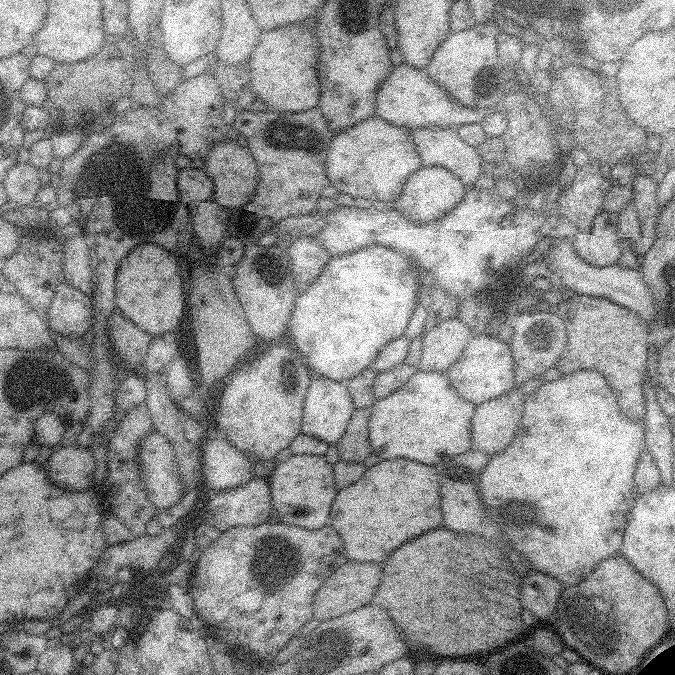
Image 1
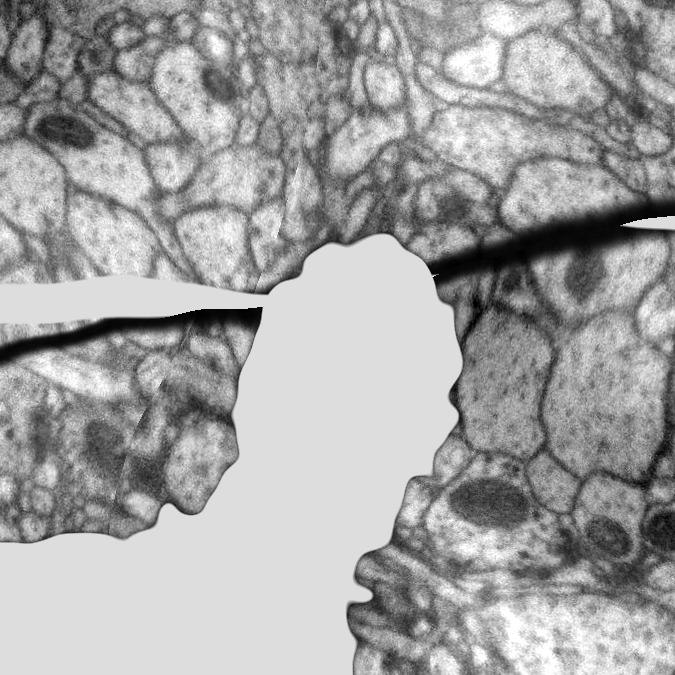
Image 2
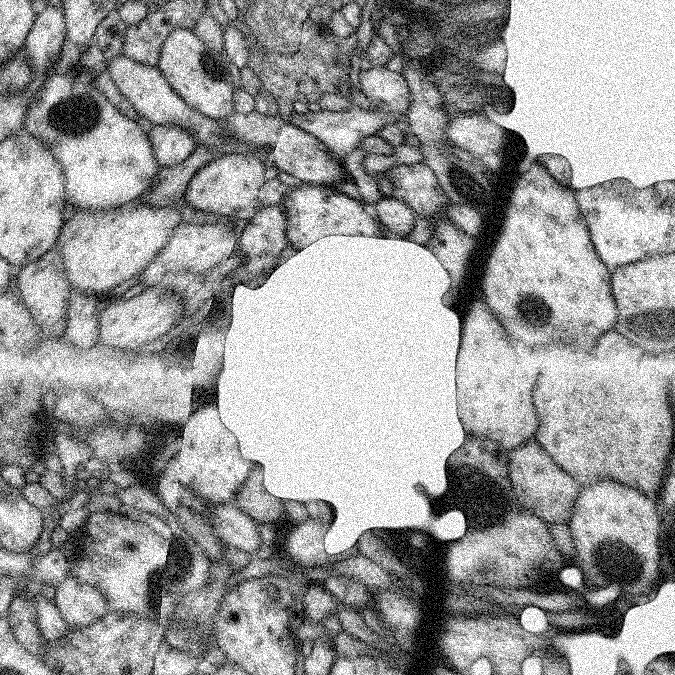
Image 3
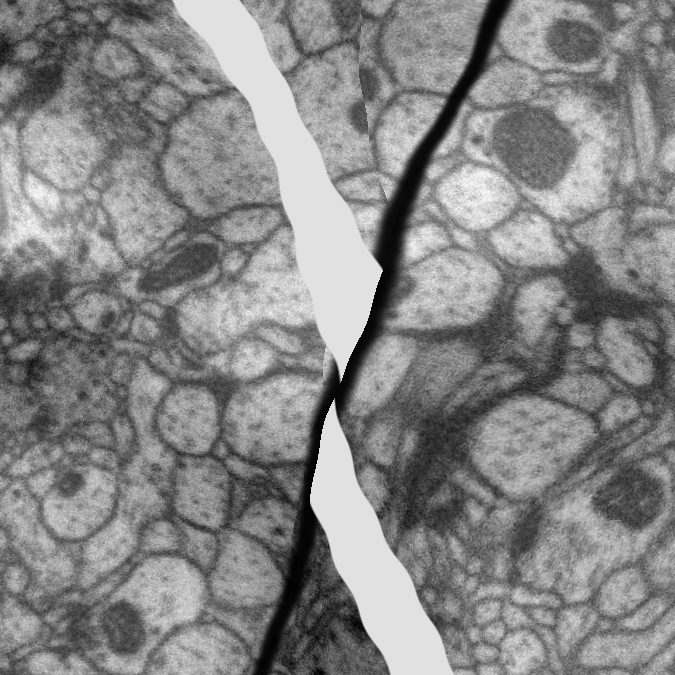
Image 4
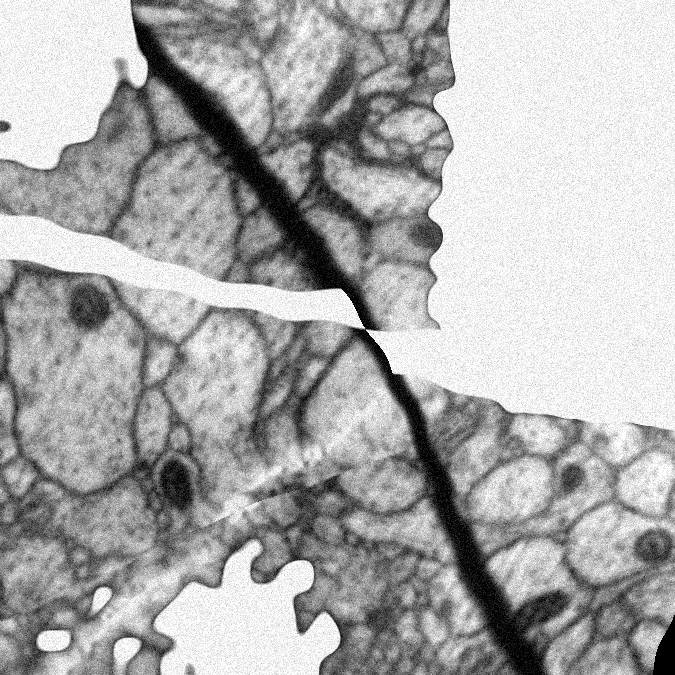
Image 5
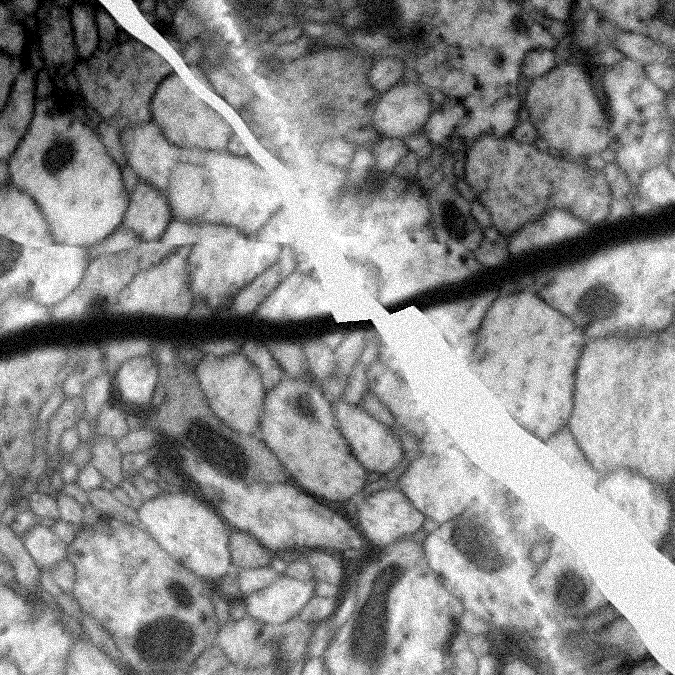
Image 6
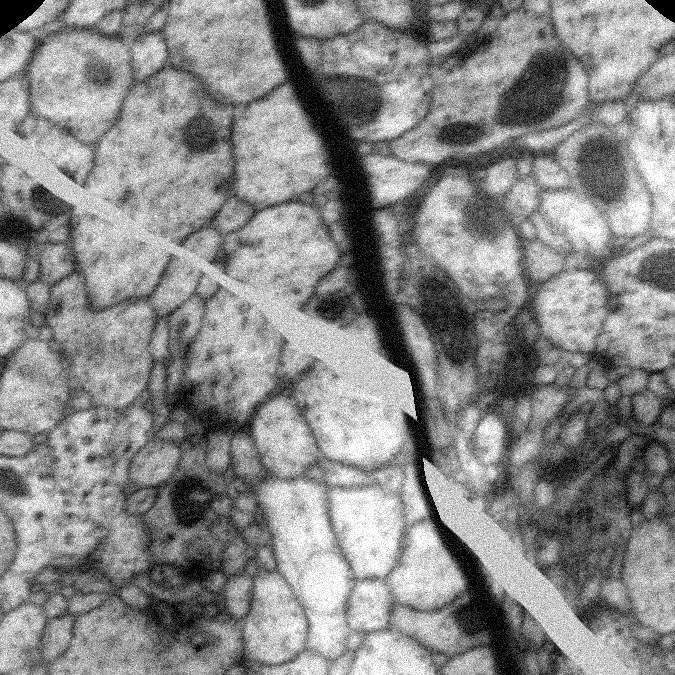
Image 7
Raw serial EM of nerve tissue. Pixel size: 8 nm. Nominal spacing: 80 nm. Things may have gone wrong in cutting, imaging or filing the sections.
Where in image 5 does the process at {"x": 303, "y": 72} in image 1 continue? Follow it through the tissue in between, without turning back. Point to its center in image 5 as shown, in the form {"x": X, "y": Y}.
{"x": 519, "y": 489}

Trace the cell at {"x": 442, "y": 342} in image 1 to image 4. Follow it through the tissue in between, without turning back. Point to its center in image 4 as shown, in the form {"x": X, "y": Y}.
{"x": 252, "y": 358}

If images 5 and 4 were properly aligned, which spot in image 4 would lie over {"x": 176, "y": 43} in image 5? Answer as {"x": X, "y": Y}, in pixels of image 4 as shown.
{"x": 618, "y": 118}

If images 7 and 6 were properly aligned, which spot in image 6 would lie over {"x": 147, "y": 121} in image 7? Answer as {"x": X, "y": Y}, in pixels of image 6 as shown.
{"x": 654, "y": 284}

